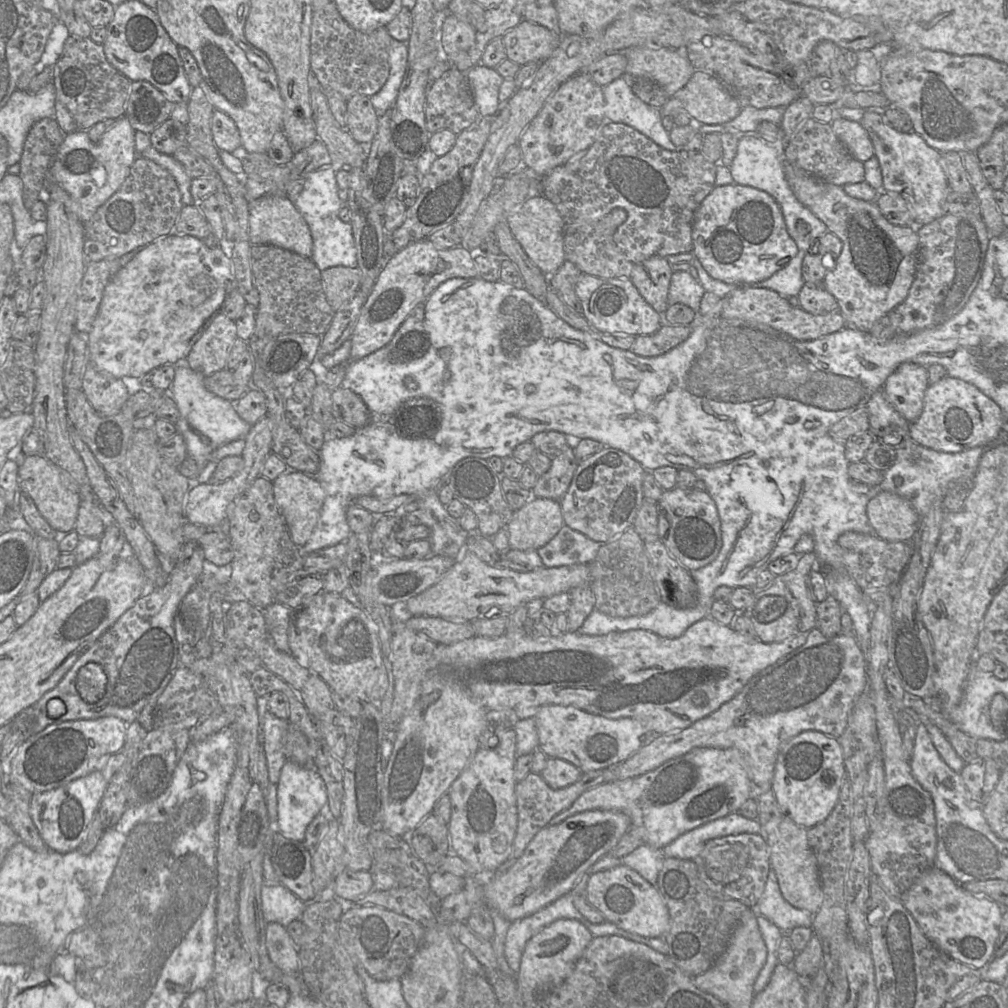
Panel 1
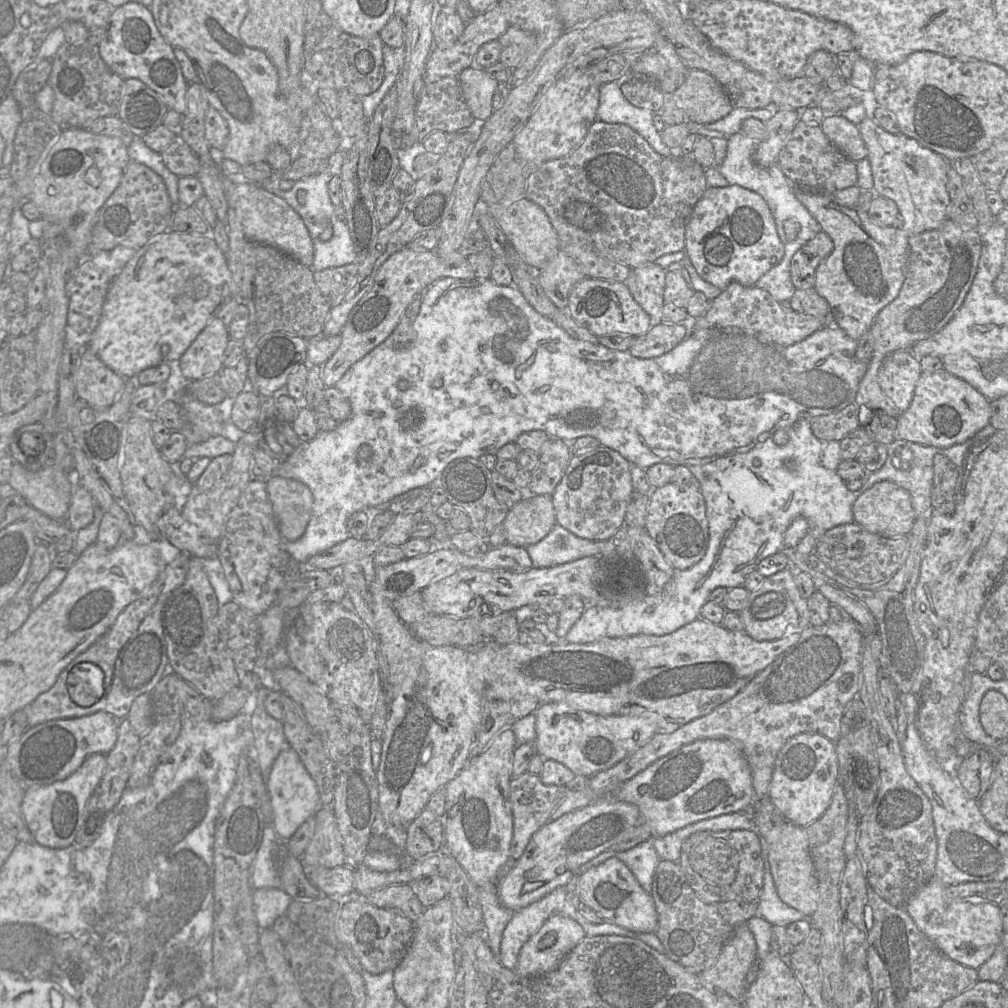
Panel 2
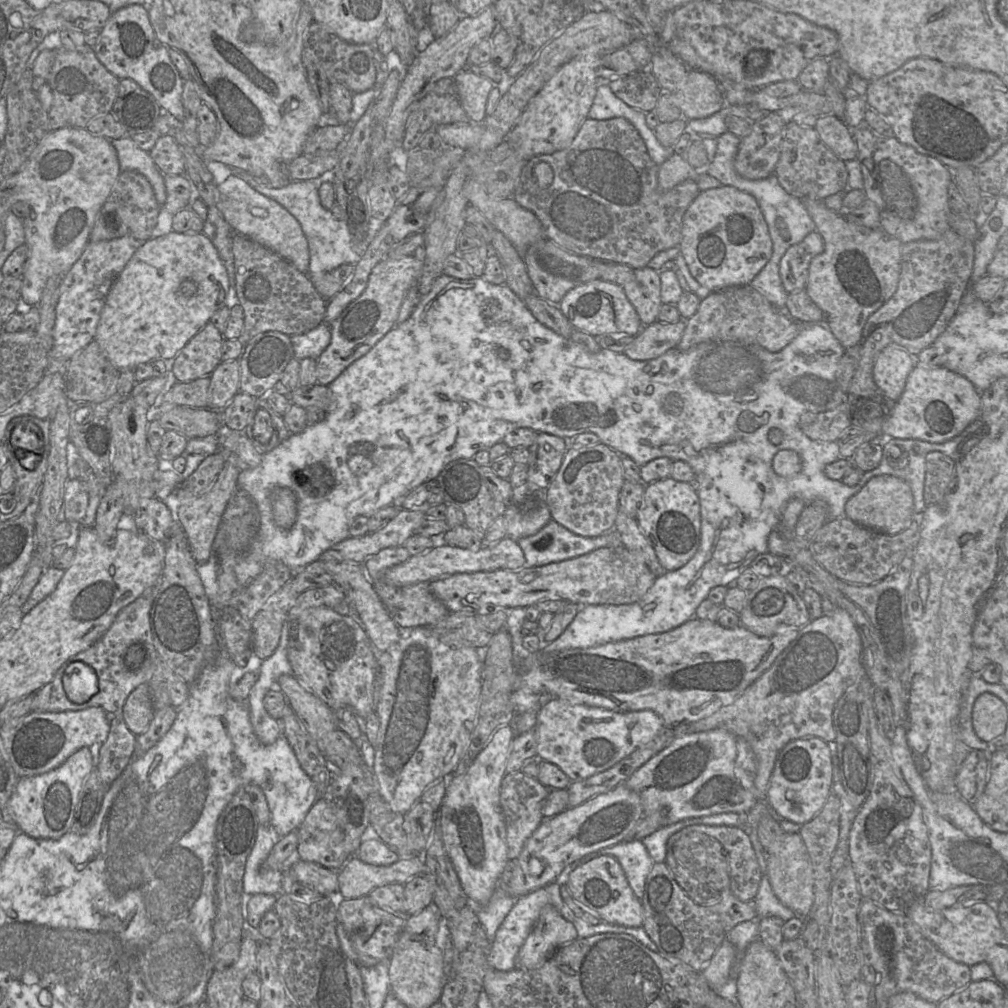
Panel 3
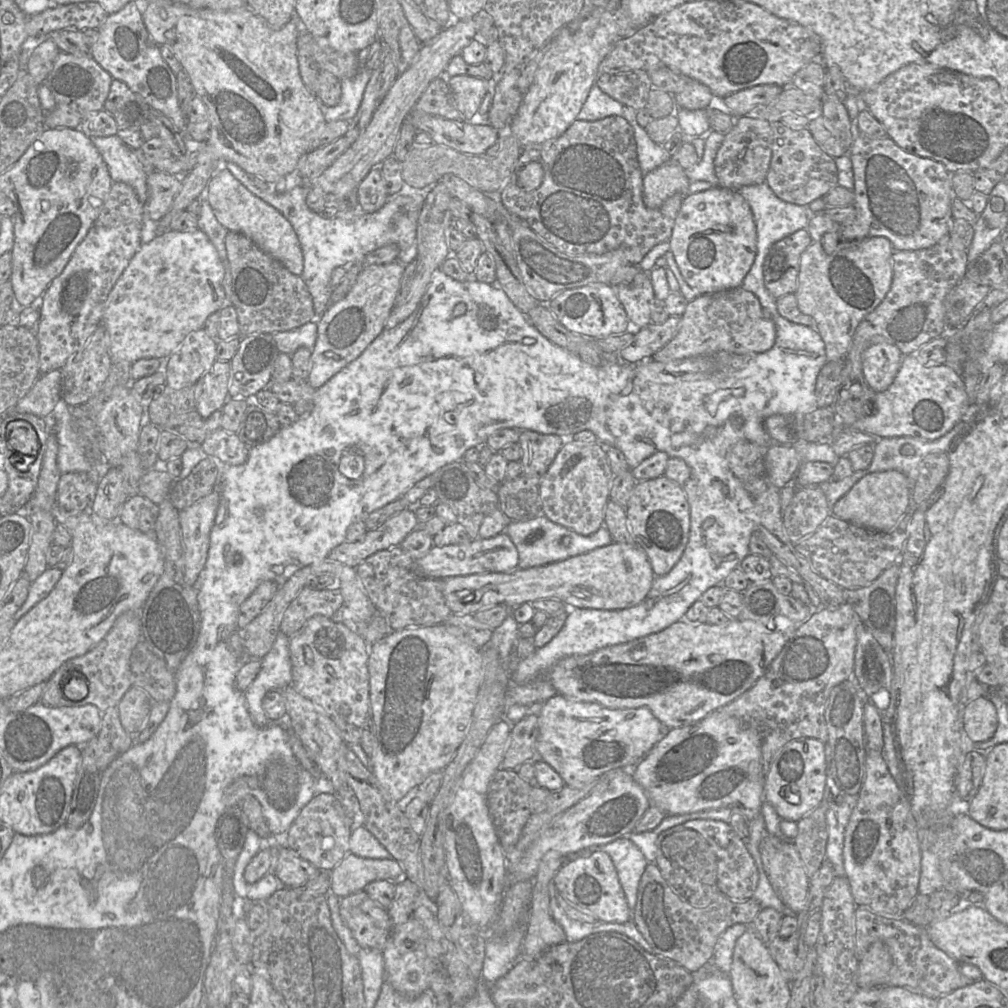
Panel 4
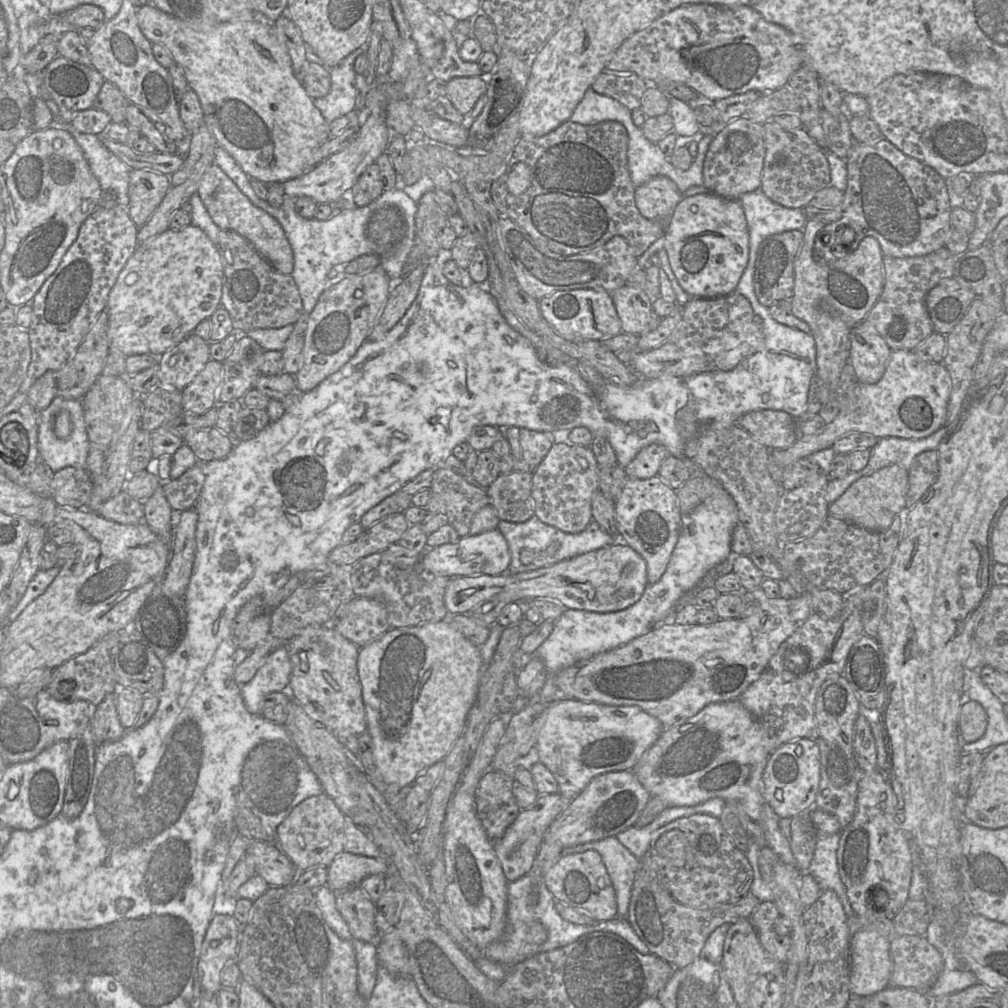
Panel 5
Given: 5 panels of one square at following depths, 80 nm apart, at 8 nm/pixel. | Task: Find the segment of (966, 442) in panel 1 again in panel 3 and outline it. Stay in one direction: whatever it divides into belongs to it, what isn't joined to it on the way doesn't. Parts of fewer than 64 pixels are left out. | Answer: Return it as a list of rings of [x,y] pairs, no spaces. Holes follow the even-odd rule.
[[[917,363],[909,373],[900,398],[891,403],[889,417],[882,425],[882,437],[917,439],[942,443],[961,434],[981,413],[981,393],[964,376],[946,367]]]

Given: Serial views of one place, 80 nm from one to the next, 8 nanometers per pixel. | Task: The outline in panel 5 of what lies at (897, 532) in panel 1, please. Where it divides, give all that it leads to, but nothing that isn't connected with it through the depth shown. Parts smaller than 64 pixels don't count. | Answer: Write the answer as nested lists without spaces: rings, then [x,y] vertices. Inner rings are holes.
[[[900,465],[884,467],[854,482],[847,491],[829,506],[829,515],[870,531],[886,531],[906,507],[909,489],[909,472]]]

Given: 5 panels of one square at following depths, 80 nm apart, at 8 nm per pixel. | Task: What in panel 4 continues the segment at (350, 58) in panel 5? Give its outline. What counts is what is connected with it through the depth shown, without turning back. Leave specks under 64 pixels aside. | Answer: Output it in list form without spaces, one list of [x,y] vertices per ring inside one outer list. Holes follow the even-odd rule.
[[[360,68],[352,78],[340,79],[341,99],[336,106],[327,106],[317,99],[318,106],[327,123],[338,120],[351,121],[357,114],[363,93],[370,79],[371,71],[367,68]]]

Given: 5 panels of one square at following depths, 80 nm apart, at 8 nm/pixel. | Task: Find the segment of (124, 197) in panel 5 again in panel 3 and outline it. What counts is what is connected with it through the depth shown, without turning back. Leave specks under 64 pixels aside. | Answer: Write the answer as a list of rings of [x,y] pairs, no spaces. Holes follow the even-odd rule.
[[[130,137],[111,140],[116,150],[121,172],[136,171],[150,182],[158,203],[166,201],[164,174],[155,165],[150,153],[140,149]]]

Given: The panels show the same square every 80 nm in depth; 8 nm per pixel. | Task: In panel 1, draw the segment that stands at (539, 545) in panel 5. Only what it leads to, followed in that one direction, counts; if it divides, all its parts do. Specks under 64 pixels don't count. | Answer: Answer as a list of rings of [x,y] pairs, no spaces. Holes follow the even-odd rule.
[[[564,525],[546,545],[536,551],[543,567],[557,568],[574,564],[590,565],[602,545]]]

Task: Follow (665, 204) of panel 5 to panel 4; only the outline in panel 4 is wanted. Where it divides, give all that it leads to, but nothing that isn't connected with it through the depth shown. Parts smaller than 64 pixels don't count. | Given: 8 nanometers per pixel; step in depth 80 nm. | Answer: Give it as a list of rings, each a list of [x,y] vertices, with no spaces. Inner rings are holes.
[[[671,159],[644,176],[644,204],[648,208],[656,209],[677,193],[688,195],[690,183],[686,170]]]

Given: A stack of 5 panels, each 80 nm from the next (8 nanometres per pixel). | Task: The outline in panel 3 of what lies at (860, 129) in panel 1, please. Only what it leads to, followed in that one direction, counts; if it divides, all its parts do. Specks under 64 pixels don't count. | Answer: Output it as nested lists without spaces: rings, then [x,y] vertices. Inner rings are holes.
[[[834,115],[818,117],[815,130],[824,144],[841,160],[856,160],[858,148],[853,131]]]

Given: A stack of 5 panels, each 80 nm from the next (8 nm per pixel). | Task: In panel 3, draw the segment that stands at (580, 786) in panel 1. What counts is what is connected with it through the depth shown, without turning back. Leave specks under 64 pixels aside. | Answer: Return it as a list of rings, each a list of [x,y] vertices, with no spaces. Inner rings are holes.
[[[521,771],[506,773],[503,777],[500,788],[500,805],[506,825],[509,860],[514,860],[519,856],[526,840],[544,820],[542,805],[549,790],[537,778],[529,777]]]

